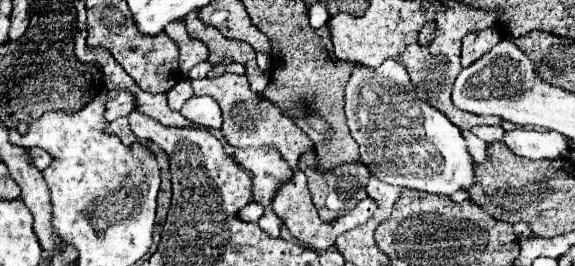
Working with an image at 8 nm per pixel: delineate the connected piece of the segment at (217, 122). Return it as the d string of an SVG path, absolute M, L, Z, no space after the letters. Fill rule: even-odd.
M192 97L192 99L188 99L180 113L190 121L206 125L210 129L220 129L222 127L220 107L210 97Z

